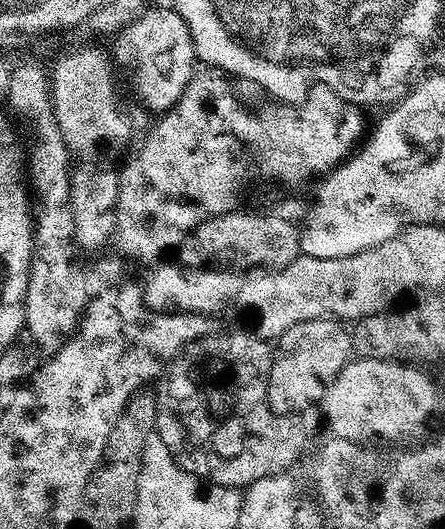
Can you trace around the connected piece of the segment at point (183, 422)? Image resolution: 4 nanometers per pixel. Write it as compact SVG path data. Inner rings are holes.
M231 330L228 334L212 332L190 342L176 358L171 359L158 383L159 390L154 391L157 408L154 433L165 440L165 448L169 448L185 472L196 474L214 486L246 488L269 474L290 471L307 442L302 417L299 414L278 414L269 404L267 381L273 350L268 339L248 330Z

